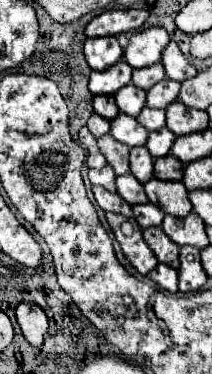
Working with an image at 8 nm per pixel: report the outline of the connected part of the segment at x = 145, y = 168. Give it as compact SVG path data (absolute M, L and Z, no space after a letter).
M134 147L130 151L130 173L140 181L146 183L152 179L154 171L154 157L146 147Z

